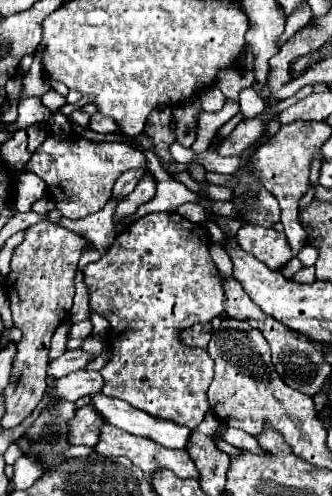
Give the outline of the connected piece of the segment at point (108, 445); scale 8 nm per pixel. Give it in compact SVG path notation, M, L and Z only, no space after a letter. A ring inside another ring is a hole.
M103 423L101 425L101 433L99 433L99 443L95 445L95 451L101 453L101 455L125 455L133 465L137 465L139 469L143 469L145 473L155 473L157 469L171 469L175 471L181 479L197 479L199 473L197 473L197 467L195 463L191 461L191 457L187 455L185 449L167 449L147 437L135 437L123 429L115 429L113 425L107 425Z

